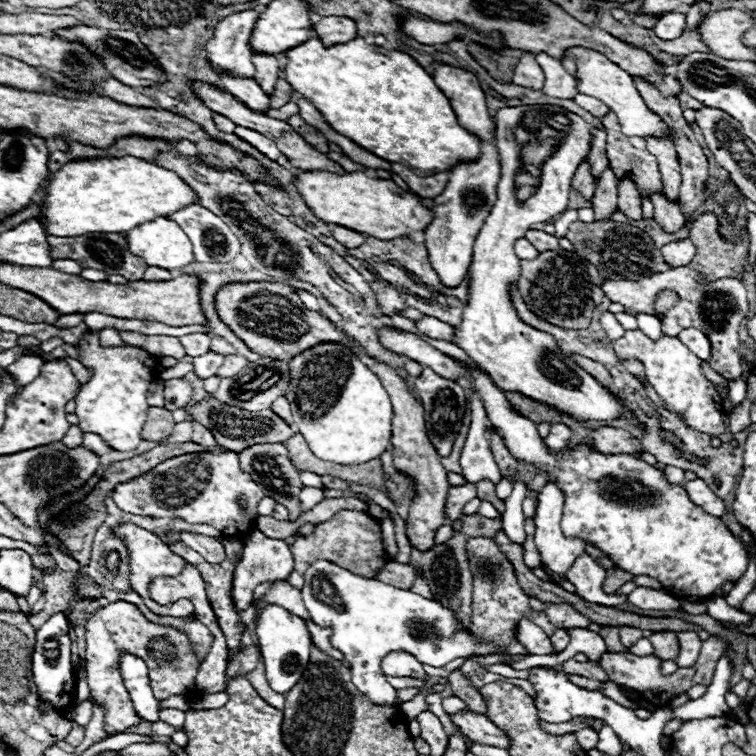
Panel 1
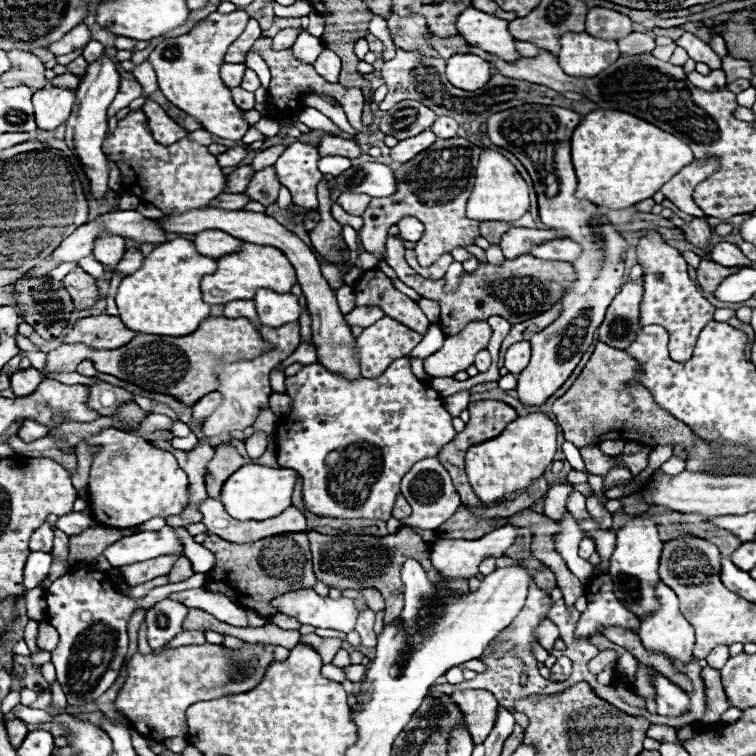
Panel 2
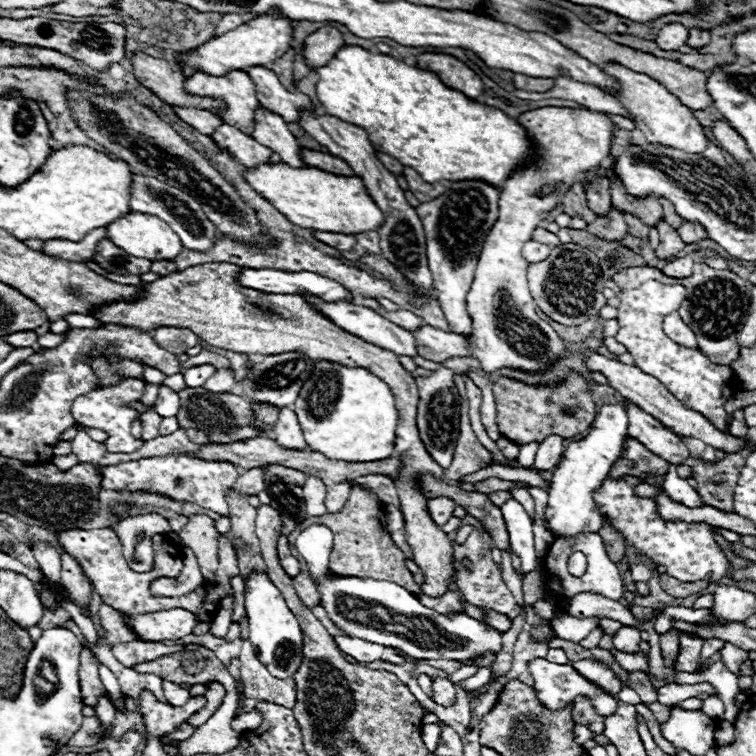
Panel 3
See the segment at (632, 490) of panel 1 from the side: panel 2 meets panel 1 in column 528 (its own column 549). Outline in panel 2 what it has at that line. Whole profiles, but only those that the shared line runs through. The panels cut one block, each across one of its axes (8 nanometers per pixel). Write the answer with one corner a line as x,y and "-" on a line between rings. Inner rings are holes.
534,412
526,418
518,418
504,432
492,440
486,440
484,444
476,444
468,448
466,452
466,474
470,480
470,486
474,494
480,498
482,504
490,504
496,500
506,498
512,492
526,492
538,478
544,476
544,470
548,464
552,464
556,454
556,426
550,418
546,418
542,412

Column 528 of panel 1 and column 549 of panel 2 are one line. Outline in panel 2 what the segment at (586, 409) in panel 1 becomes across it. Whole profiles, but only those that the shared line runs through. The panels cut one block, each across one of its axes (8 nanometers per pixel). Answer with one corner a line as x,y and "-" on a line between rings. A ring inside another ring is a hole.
522,104
488,118
490,140
500,148
508,148
532,176
538,192
540,220
550,230
556,230
558,234
582,244
582,256
572,262
578,270
578,280
562,298
564,310
556,322
532,336
530,364
518,374
516,392
518,400
526,406
542,406
568,380
582,354
592,344
608,304
622,288
624,262
620,254
626,250
626,240
612,228
612,224
606,222
602,208
574,196
576,174
570,158
570,138
580,120
582,116
572,110
542,104

